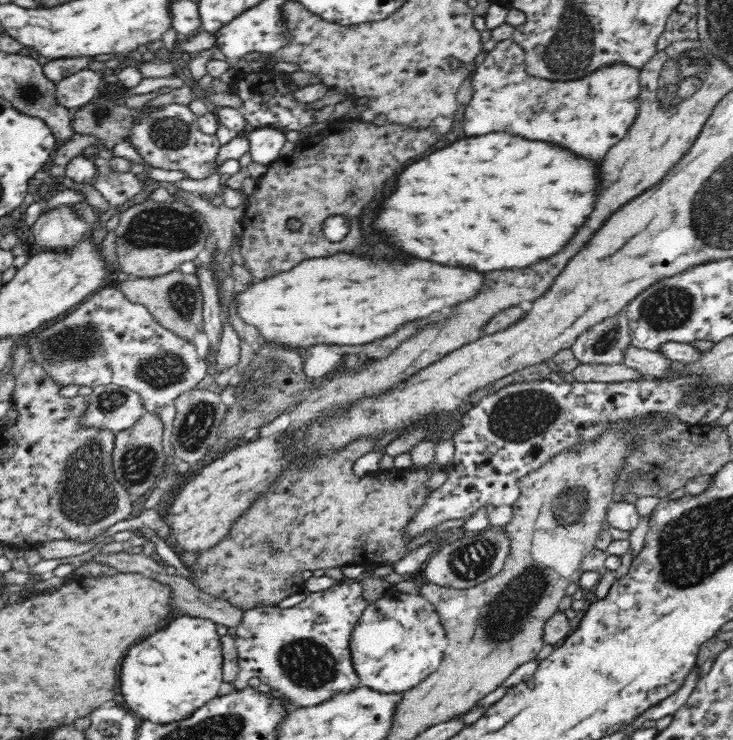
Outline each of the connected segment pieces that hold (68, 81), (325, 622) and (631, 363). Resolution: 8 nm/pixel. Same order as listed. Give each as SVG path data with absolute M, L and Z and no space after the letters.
M82 69L56 83L56 101L71 111L92 101L103 85L106 71Z
M350 579L342 581L324 591L310 593L299 604L290 608L264 606L244 611L236 627L235 641L238 651L239 672L234 680L234 690L242 692L250 678L259 678L268 684L271 692L279 695L290 707L314 707L339 693L356 691L361 685L352 664L350 638L369 602L362 596L362 585Z
M631 345L624 350L623 354L623 364L636 369L642 376L650 378L662 378L679 366L658 352L635 348Z

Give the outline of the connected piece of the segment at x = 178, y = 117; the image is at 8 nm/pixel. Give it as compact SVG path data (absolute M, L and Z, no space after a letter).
M168 105L156 110L145 110L145 107L140 108L144 113L138 120L134 121L132 126L132 135L126 138L127 141L137 150L142 156L144 162L150 165L166 170L179 170L185 172L191 179L208 178L211 174L216 173L216 158L218 158L218 150L222 145L216 137L216 133L207 135L200 130L196 114L188 107L188 105Z

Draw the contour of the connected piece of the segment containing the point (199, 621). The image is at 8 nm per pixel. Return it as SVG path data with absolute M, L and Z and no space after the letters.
M182 616L164 630L130 648L122 662L120 692L126 706L142 721L171 724L192 716L218 696L222 684L223 652L216 623L205 618Z

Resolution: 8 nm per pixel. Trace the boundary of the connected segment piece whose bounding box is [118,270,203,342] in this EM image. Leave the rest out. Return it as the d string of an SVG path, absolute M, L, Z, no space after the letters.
M180 270L155 278L130 278L118 285L128 300L144 305L162 327L194 341L194 334L203 328L203 293L196 275L183 274Z

